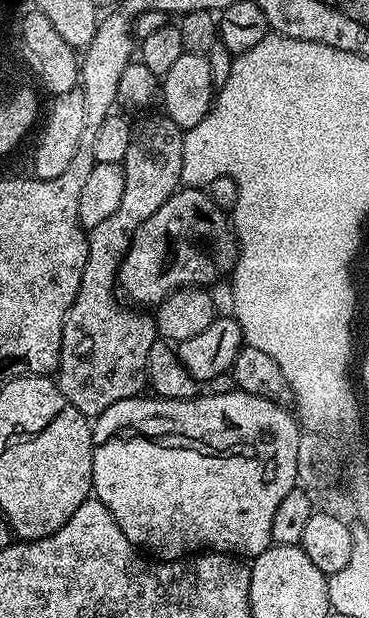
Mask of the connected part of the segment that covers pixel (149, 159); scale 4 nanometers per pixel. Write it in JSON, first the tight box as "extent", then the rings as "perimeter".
{"extent":[55,112,185,419],"perimeter":[[[164,112],[153,114],[150,118],[141,118],[132,123],[131,144],[127,148],[127,156],[124,160],[125,183],[123,184],[123,201],[119,208],[115,208],[112,216],[107,216],[99,224],[95,224],[93,230],[88,231],[89,247],[87,248],[87,264],[83,268],[83,280],[79,284],[79,292],[63,320],[63,332],[61,333],[61,355],[57,361],[55,381],[57,387],[79,408],[79,412],[86,418],[96,419],[111,404],[119,404],[119,400],[138,397],[146,389],[145,369],[147,368],[147,352],[151,352],[151,344],[158,341],[156,321],[149,318],[148,313],[128,305],[120,306],[113,290],[117,286],[117,270],[125,254],[129,251],[129,245],[133,239],[133,233],[141,227],[148,218],[155,216],[159,208],[181,186],[181,169],[183,168],[183,140],[185,135],[180,126],[171,120]]]}

